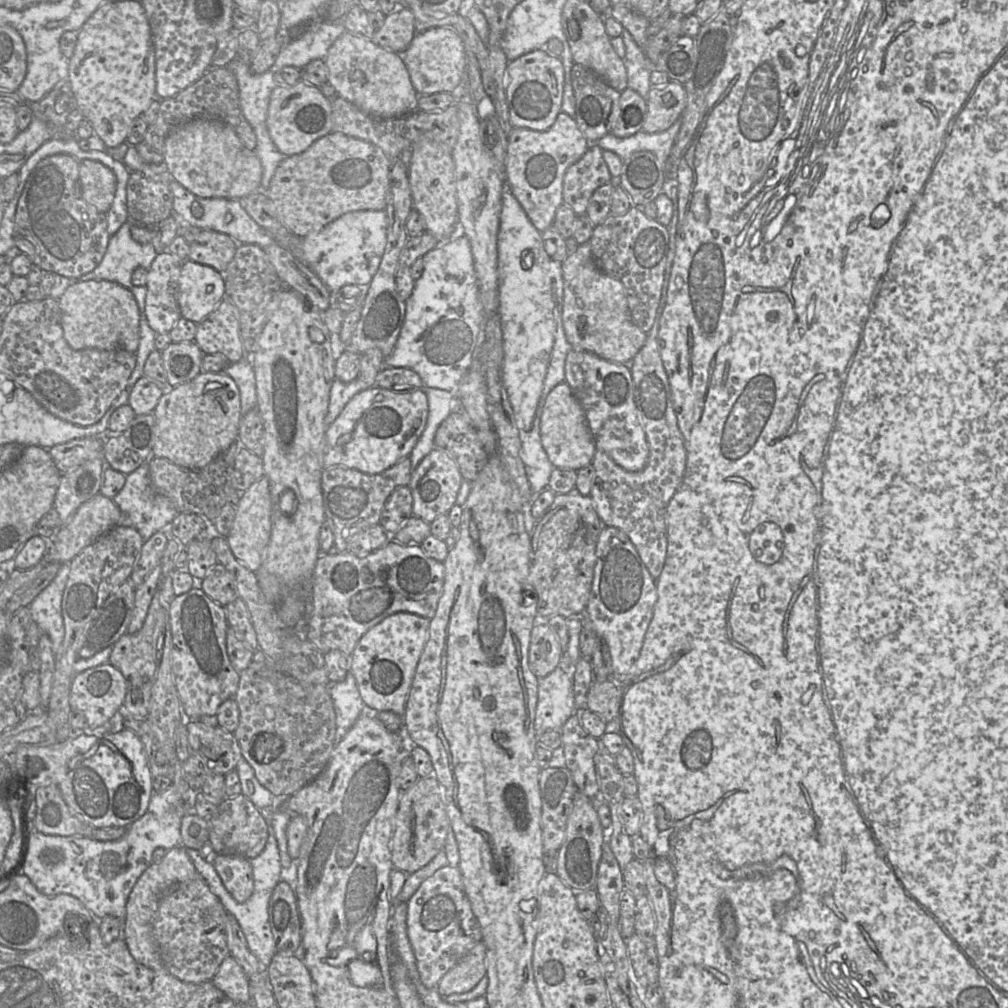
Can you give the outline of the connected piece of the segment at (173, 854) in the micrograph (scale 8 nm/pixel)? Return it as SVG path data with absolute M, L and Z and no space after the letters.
M180 845L167 850L159 862L153 862L138 878L127 900L126 917L123 924L124 941L137 963L153 970L165 969L153 937L153 926L159 901L163 893L174 884L195 879L197 876L199 875L193 862L185 848Z

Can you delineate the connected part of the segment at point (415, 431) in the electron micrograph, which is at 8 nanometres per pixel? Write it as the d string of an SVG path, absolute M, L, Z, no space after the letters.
M380 387L362 390L347 403L336 420L326 429L326 446L322 457L324 469L342 466L367 474L386 471L399 460L409 457L426 427L428 411L428 399L422 389L406 394Z

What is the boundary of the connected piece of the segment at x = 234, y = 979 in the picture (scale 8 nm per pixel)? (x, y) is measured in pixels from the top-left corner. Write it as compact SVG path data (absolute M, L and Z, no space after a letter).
M231 954L224 958L211 982L234 1002L252 1003L248 977Z

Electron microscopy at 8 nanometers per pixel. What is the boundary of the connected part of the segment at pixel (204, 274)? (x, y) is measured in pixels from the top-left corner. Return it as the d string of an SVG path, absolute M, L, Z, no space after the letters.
M188 259L182 263L178 281L178 305L182 318L198 324L224 297L222 273Z

